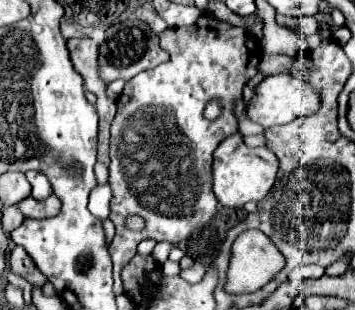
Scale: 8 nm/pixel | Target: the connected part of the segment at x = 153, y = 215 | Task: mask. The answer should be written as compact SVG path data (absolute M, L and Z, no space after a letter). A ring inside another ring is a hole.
M203 16L193 28L167 28L159 34L161 48L171 54L169 62L159 64L157 68L145 70L131 78L121 96L117 98L117 114L111 124L111 164L109 164L109 184L113 188L111 198L111 220L115 224L115 238L109 244L109 254L113 258L113 278L115 278L115 292L123 294L123 280L121 270L137 254L137 244L145 238L153 238L157 242L171 242L179 244L187 240L195 230L207 226L217 212L217 198L211 190L211 162L213 152L237 130L237 116L235 116L235 102L243 96L245 84L257 74L259 70L259 52L255 46L255 62L249 60L251 52L247 48L247 32L243 28L231 26L227 22L215 20L213 16ZM211 98L225 98L225 122L207 122L203 118L203 108ZM135 172L135 186L127 186L127 178L133 178ZM141 194L143 202L149 202L149 208L141 208ZM129 216L141 216L145 220L145 228L135 232L127 228Z

